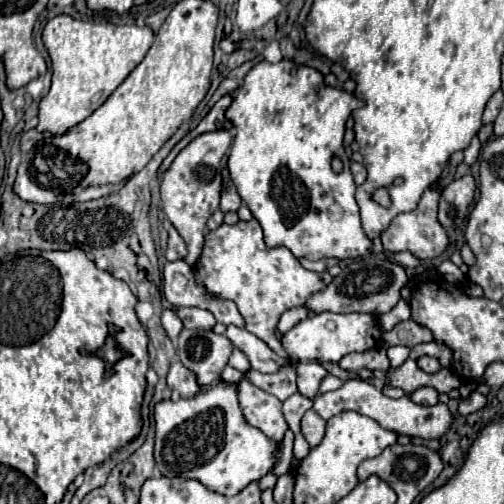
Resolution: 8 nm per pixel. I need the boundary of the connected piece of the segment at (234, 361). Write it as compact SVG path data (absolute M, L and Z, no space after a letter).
M234 348L229 359L229 365L239 369L239 371L249 371L249 361L242 351L239 351L238 348Z

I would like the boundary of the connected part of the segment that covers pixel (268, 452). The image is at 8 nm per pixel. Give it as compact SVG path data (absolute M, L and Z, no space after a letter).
M217 381L205 391L197 393L191 399L179 399L179 401L159 401L155 405L155 463L161 475L165 477L185 477L185 479L199 479L207 489L221 493L225 497L237 495L243 487L247 487L251 481L259 481L275 463L273 449L275 443L267 439L259 429L251 427L243 415L243 409L239 405L237 385L227 381Z

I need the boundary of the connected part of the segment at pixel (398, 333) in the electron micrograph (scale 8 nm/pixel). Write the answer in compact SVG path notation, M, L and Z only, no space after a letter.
M401 321L397 323L391 331L383 333L383 345L393 347L393 345L405 345L405 347L415 347L419 343L431 341L433 335L429 329L415 321Z

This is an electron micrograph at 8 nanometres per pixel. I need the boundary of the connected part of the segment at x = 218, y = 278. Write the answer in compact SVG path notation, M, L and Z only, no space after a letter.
M255 219L235 225L223 223L215 231L207 231L201 257L191 269L197 285L201 285L207 295L233 301L247 323L247 331L279 355L283 353L281 341L275 337L279 317L291 307L305 305L311 295L325 289L333 279L327 271L315 273L303 269L289 249L267 249L261 225Z

